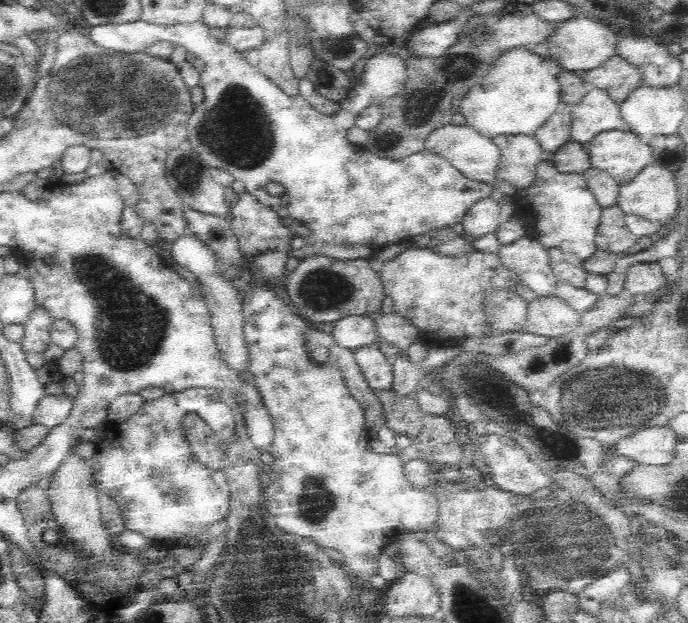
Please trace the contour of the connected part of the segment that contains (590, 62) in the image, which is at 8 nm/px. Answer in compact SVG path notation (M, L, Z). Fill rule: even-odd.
M577 12L573 18L560 22L558 28L548 36L547 59L557 60L564 71L581 74L600 66L615 54L618 36L622 34L615 28L604 26L603 23Z

